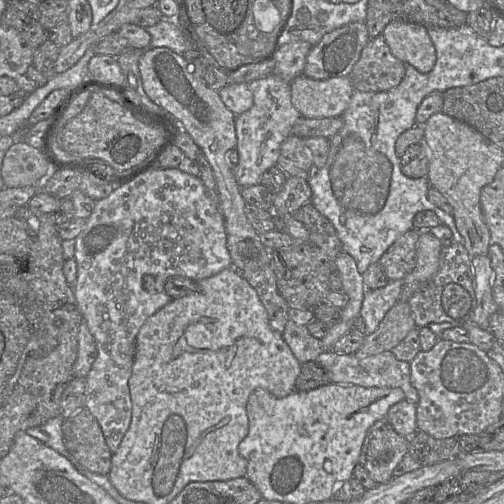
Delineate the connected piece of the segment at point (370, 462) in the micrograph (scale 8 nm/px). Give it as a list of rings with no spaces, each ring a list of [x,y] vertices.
[[[387,417],[376,421],[367,431],[364,439],[359,464],[377,484],[387,483],[393,477],[393,471],[409,450],[409,438],[398,434],[388,423]]]

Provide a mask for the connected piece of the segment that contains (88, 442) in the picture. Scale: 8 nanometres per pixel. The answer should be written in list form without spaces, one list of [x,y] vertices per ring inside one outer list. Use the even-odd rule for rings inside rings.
[[[81,409],[64,419],[62,433],[73,465],[80,465],[96,474],[109,474],[113,453],[100,425],[87,409]]]

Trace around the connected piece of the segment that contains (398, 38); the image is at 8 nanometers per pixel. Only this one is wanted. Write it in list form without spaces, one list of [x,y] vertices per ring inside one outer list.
[[[393,18],[382,35],[391,53],[421,73],[430,72],[436,62],[436,50],[426,28],[420,24]]]

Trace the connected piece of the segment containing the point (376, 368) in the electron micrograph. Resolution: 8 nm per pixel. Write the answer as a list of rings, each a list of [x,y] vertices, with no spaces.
[[[333,350],[323,351],[315,360],[325,370],[328,381],[335,384],[353,384],[362,387],[400,388],[406,399],[417,404],[419,395],[410,381],[410,363],[398,360],[392,351],[377,355],[357,356],[355,354],[338,354]]]

